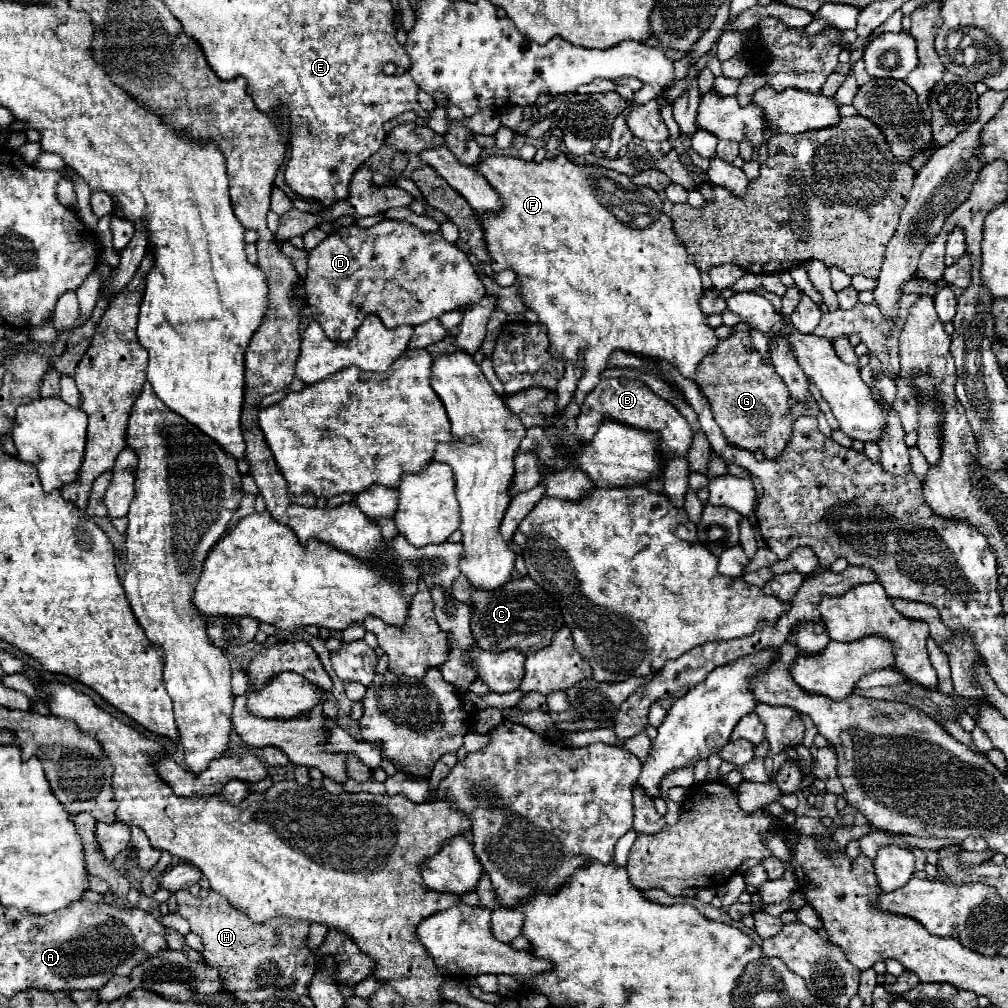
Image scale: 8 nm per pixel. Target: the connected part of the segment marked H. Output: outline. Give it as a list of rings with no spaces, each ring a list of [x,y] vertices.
[[[180,890],[174,898],[178,902],[178,914],[190,922],[192,932],[204,942],[202,958],[210,966],[220,968],[220,978],[238,1000],[262,1004],[280,988],[292,988],[306,994],[308,982],[316,970],[316,956],[308,948],[310,922],[272,918],[264,924],[256,924],[214,890],[210,890],[206,898]]]

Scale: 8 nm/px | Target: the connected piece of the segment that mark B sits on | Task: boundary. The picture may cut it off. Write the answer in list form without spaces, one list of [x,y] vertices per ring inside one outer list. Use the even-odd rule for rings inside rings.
[[[608,378],[602,380],[592,394],[588,394],[584,406],[580,408],[580,416],[576,418],[576,436],[580,442],[592,442],[596,428],[600,428],[600,418],[612,418],[614,422],[624,422],[628,426],[638,426],[638,430],[648,430],[660,434],[660,456],[670,460],[676,456],[688,456],[692,446],[694,432],[686,418],[664,398],[656,396],[644,382],[640,380],[624,380],[624,378]]]

